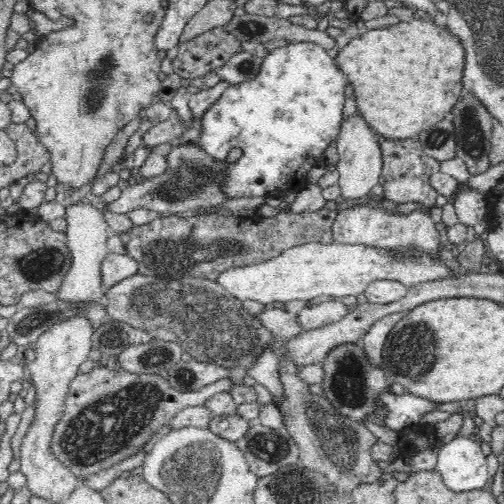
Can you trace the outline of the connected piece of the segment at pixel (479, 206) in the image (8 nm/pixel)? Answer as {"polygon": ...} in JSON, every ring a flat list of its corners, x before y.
{"polygon":[[464,188,457,193,453,202,459,222,467,226,474,226,484,220,488,213,488,200,484,192,474,188]]}

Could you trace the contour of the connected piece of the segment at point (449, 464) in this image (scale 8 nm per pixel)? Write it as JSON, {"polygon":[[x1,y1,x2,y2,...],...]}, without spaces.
{"polygon":[[472,437,454,438,448,444,443,444,438,452,438,463,435,470,440,473,444,484,456,492,464,492,465,489,484,488,488,484,487,456,481,450,479,439]]}

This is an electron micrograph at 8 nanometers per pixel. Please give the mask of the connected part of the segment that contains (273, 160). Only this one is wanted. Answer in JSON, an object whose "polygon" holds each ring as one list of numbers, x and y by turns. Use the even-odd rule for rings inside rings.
{"polygon":[[290,43,284,48,276,48,266,55,261,62,260,70,254,79,237,84,229,85,229,87,222,93,222,96,203,114,201,118,202,124,200,124,200,138,197,145,203,150,208,156,214,159,214,162,218,160,225,162,225,177,222,182,222,191,227,198,247,198,252,199,254,197,259,198,274,198,274,196,284,197,285,194,291,191,300,191,304,189,307,184,306,174,310,172,312,166,316,166,319,161,324,159,324,150,328,146,332,146,340,134,340,128,343,125,342,122,342,110,344,110,344,102,346,102,346,90,348,81,344,76,344,73,338,69,336,62,326,53,326,50,322,46,313,43]]}

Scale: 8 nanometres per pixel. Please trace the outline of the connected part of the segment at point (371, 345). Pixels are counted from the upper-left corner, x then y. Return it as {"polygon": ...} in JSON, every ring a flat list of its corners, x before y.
{"polygon":[[399,310,394,314,388,314,376,320,368,332,361,338,361,352,367,356,371,363,382,368,382,348,384,348,385,337,388,336,389,330,392,326,405,316,405,312]]}

